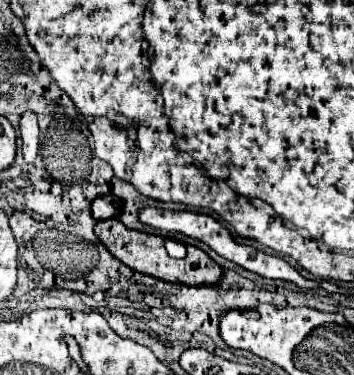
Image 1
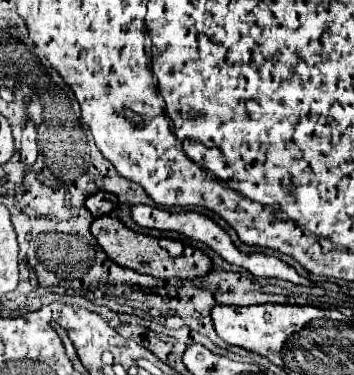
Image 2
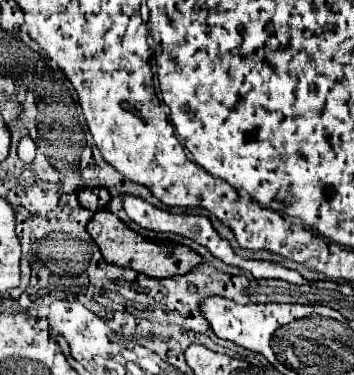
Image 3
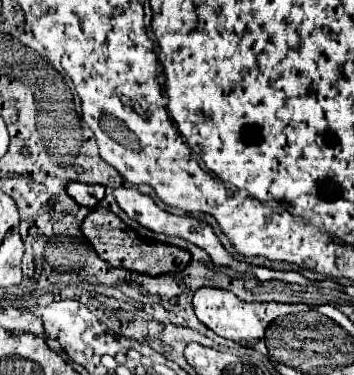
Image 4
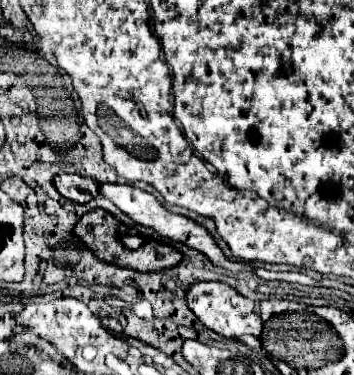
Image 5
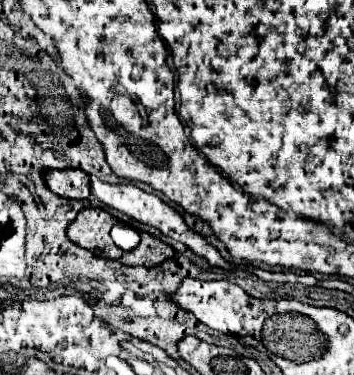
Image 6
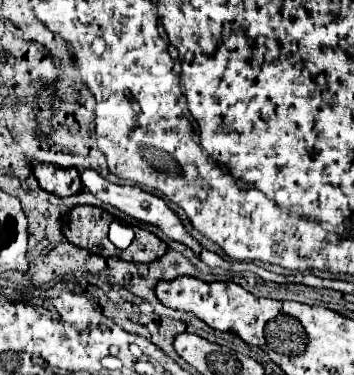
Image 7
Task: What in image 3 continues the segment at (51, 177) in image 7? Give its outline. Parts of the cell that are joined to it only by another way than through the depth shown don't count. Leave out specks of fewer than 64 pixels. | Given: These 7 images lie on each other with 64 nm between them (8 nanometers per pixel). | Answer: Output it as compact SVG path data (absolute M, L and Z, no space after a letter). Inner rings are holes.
M82 188L78 190L78 202L88 208L90 212L98 212L110 202L110 192L104 188Z

